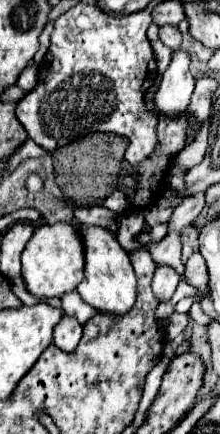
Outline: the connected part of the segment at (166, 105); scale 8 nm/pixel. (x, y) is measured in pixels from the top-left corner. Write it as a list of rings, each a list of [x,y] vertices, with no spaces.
[[[182,47],[176,49],[154,95],[154,109],[160,115],[176,117],[188,109],[188,101],[196,83],[196,79],[190,75],[188,65],[190,65],[190,53]]]

